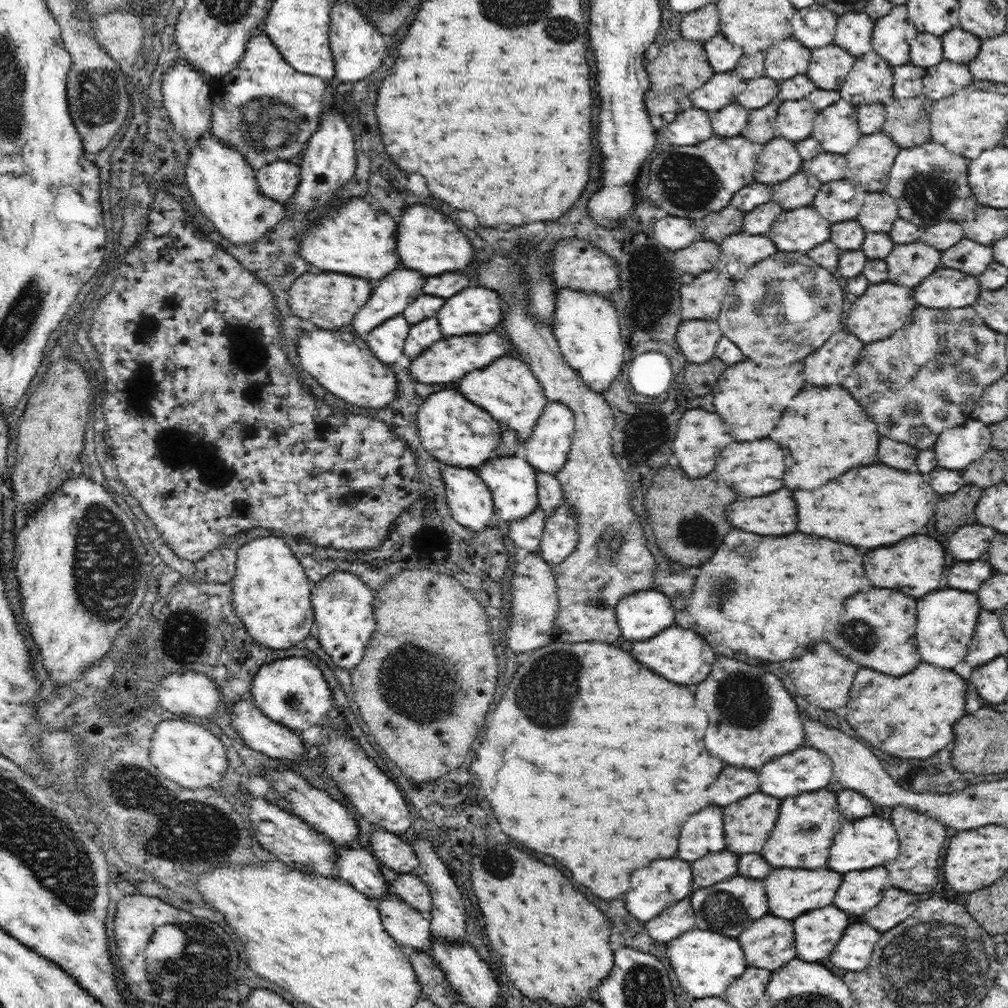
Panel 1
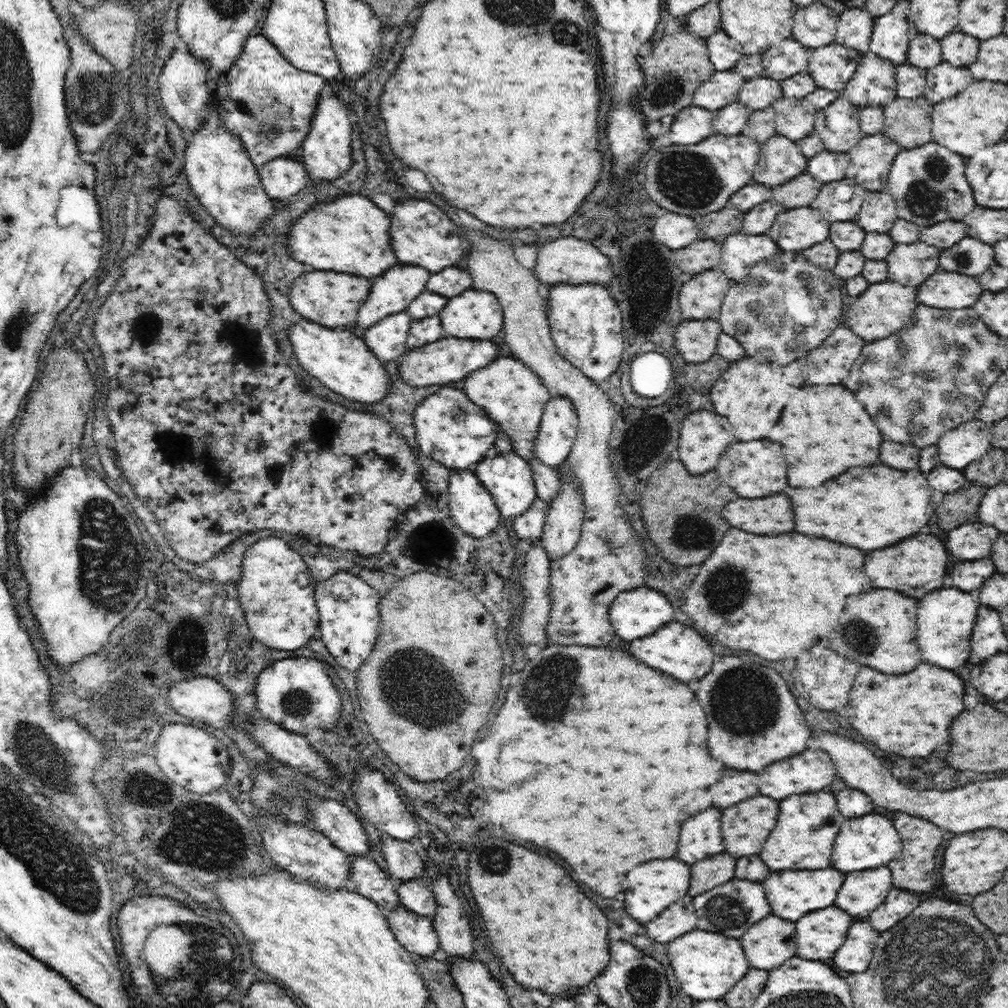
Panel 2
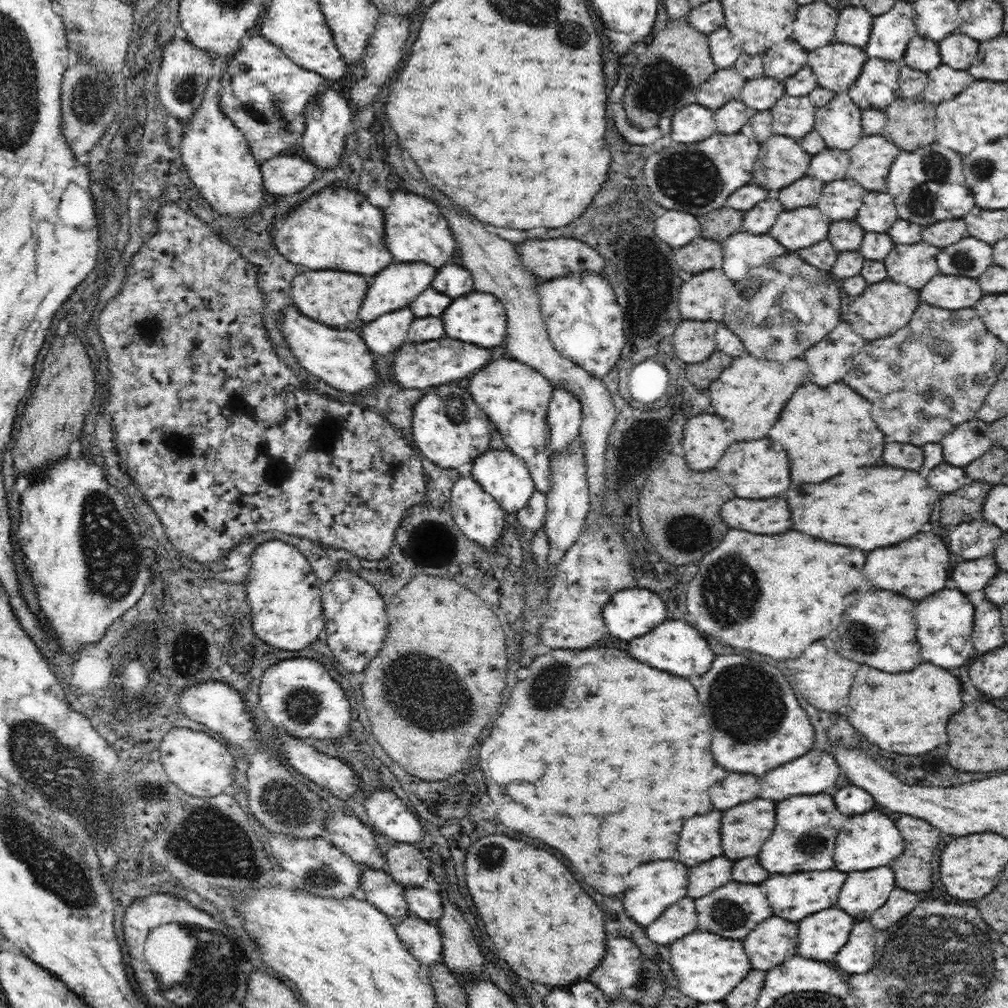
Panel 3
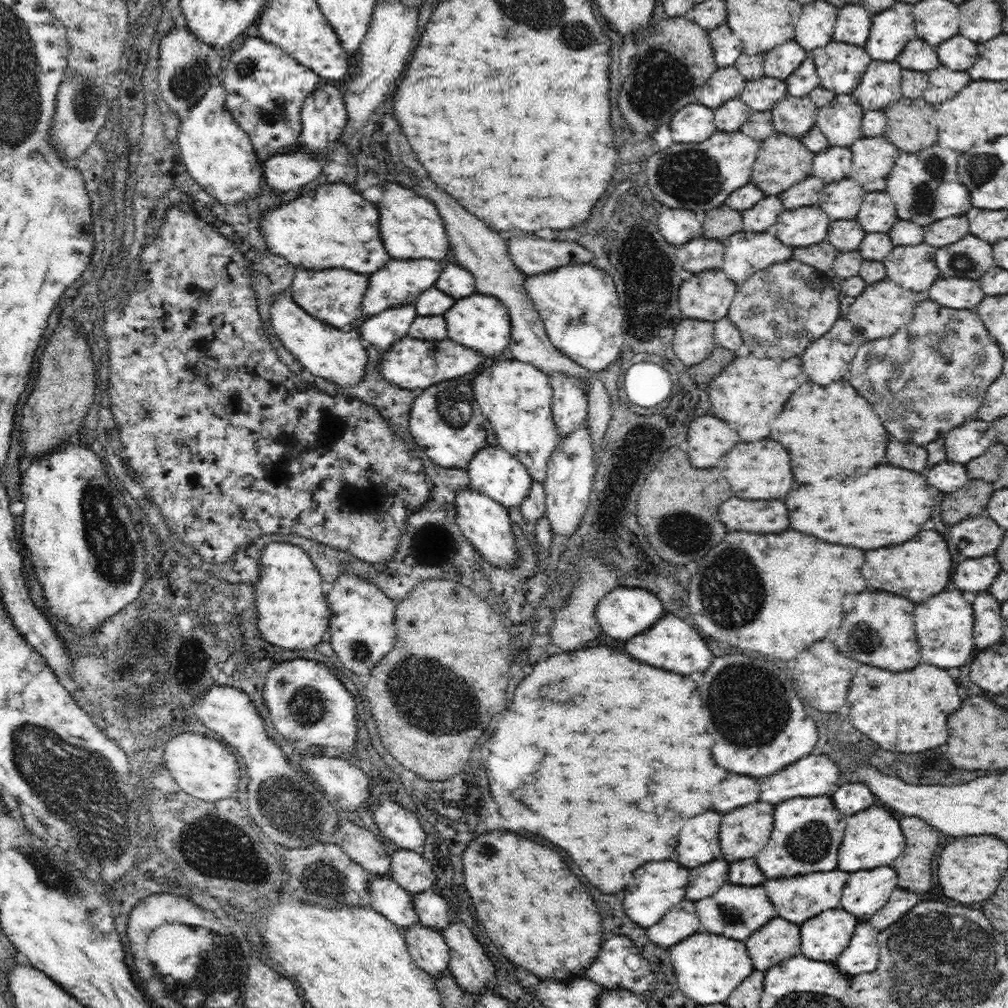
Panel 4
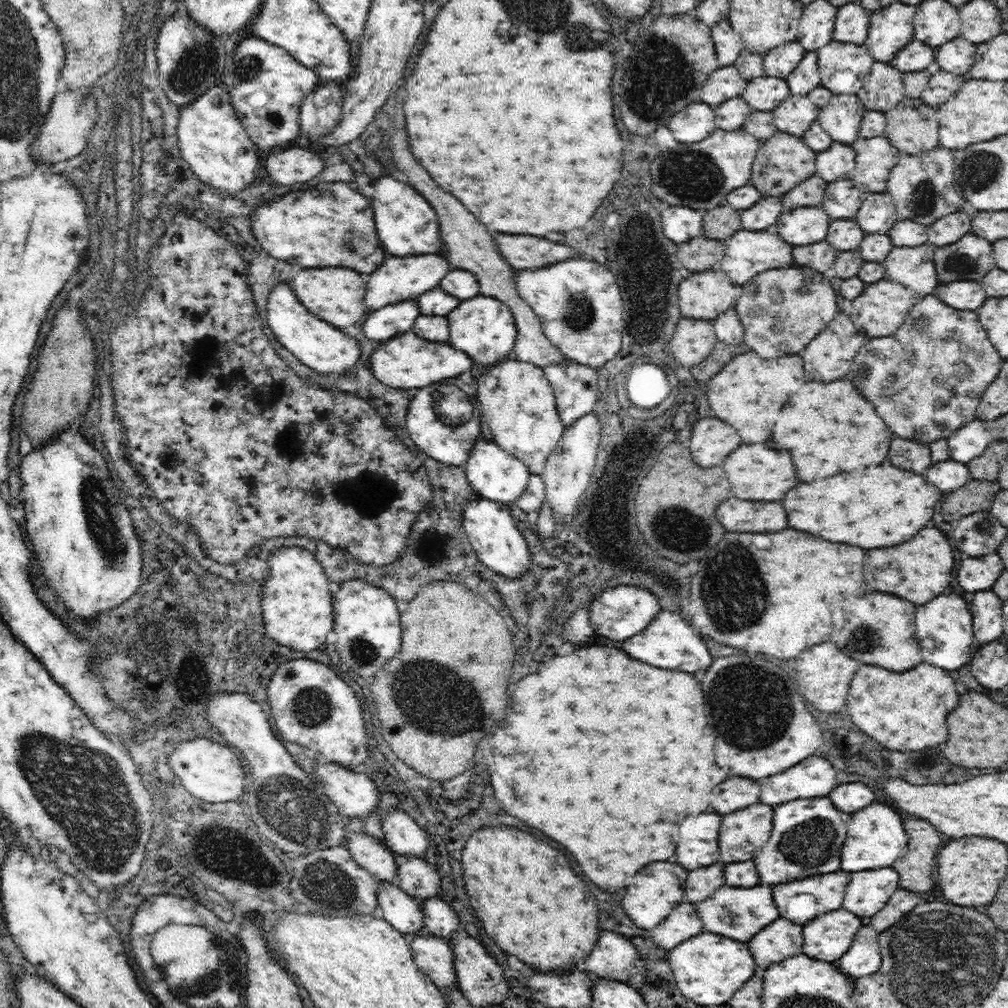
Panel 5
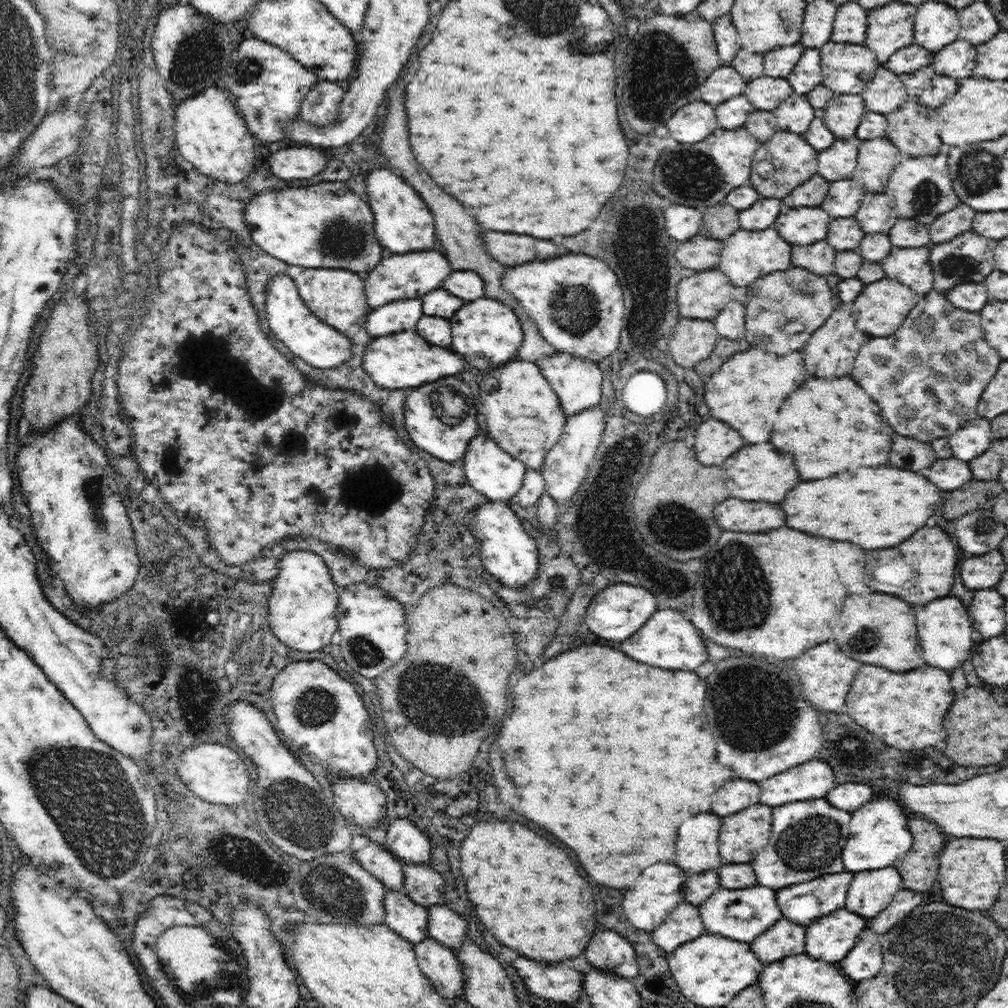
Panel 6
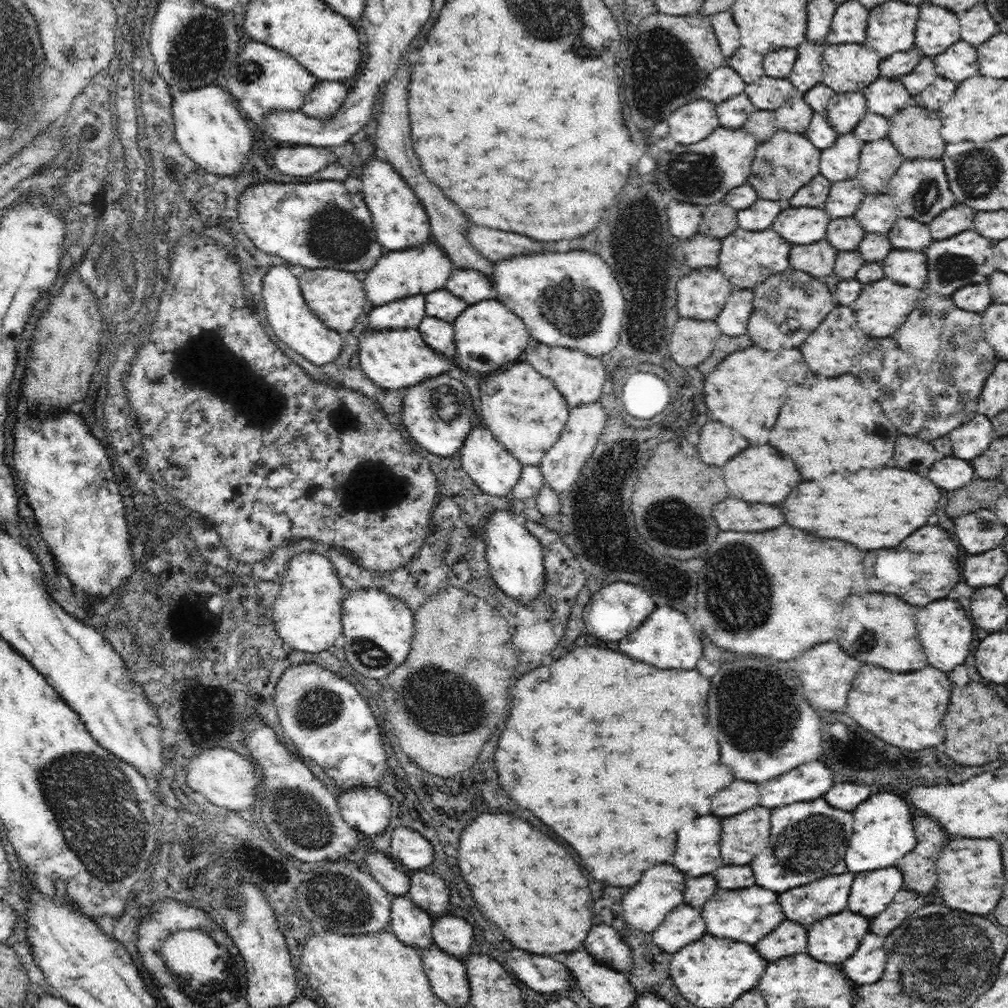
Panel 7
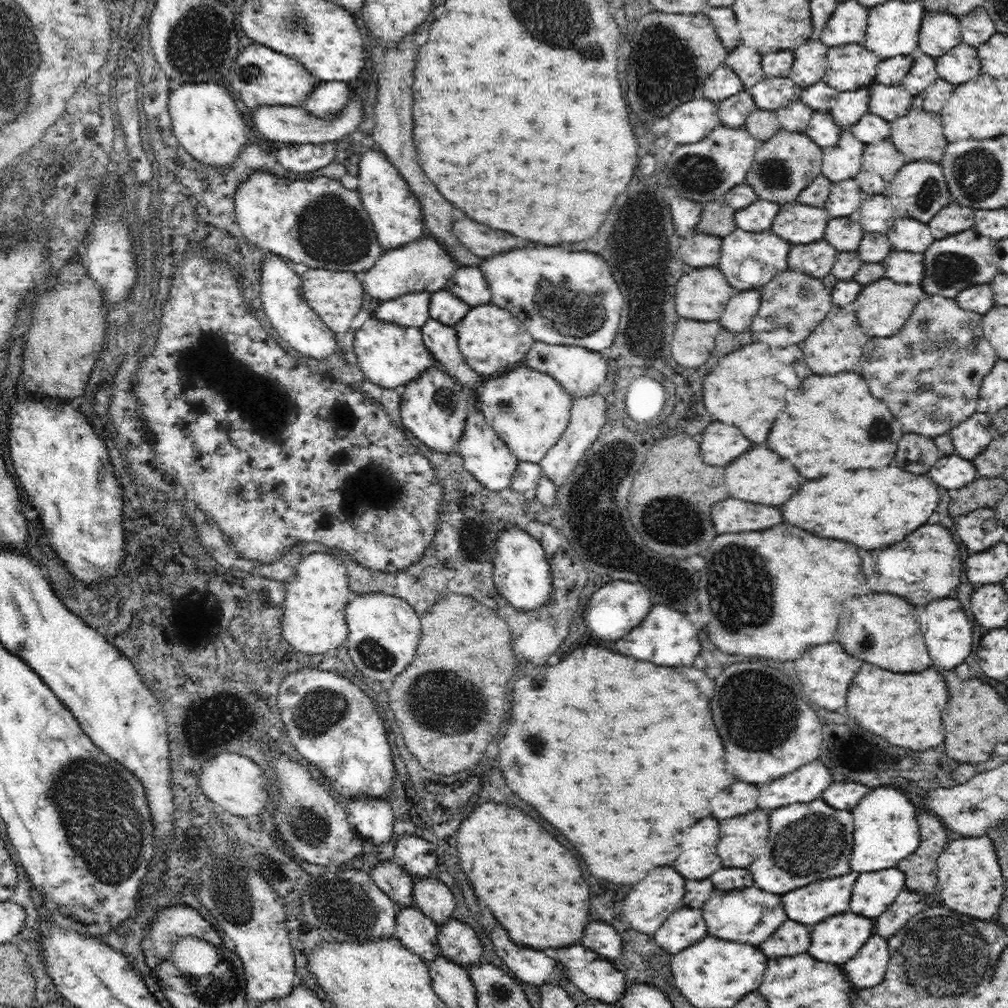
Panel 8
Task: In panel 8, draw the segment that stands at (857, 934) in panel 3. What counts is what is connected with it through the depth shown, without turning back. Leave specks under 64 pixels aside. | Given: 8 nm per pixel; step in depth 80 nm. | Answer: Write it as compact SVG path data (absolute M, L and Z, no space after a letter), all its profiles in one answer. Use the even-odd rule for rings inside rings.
M874 934L868 938L864 948L860 948L860 952L844 964L844 970L858 988L872 988L884 980L888 958L890 952L886 940Z

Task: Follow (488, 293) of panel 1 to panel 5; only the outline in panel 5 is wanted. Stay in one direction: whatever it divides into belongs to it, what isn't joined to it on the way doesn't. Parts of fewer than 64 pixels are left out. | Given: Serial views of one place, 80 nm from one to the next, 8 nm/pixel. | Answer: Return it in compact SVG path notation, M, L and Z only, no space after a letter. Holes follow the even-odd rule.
M482 294L461 301L458 308L448 314L450 344L458 350L464 350L482 366L503 361L513 349L517 337L516 323L510 310L507 304Z

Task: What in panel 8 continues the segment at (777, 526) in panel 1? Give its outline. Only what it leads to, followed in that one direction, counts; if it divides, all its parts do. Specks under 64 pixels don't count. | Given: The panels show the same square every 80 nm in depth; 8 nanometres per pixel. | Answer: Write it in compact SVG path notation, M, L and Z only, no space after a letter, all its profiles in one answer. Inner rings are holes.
M726 498L712 506L712 520L718 534L766 530L782 522L782 512L774 506Z

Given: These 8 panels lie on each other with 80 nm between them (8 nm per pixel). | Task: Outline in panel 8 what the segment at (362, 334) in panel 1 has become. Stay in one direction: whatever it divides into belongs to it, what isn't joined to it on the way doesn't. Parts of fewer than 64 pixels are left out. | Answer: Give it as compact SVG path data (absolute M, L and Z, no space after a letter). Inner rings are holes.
M423 237L398 248L384 250L374 268L366 272L364 288L372 298L378 298L380 302L412 292L435 293L445 288L446 282L454 276L454 270L456 264L451 253L436 239Z

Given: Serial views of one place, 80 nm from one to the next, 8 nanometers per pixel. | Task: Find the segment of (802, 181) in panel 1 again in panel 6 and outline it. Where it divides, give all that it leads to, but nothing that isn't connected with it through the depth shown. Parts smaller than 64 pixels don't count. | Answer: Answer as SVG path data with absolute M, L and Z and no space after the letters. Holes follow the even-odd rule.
M816 173L781 200L788 209L798 208L798 206L820 207L829 191L830 183L829 180Z

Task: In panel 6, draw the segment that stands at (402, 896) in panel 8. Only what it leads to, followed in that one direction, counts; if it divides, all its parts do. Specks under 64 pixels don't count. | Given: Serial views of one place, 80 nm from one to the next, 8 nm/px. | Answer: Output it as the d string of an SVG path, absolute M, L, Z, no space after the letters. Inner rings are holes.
M364 837L354 846L356 860L387 889L404 890L403 862L385 848Z

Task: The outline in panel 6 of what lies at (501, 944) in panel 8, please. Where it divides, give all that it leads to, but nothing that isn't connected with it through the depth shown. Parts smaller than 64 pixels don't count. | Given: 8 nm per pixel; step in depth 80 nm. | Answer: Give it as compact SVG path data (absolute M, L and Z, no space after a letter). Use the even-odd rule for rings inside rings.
M518 956L514 960L516 970L524 980L526 986L530 988L532 994L540 996L551 1004L576 1004L576 1000L583 998L583 972L570 968L566 962L544 964L536 960L526 960L524 956Z

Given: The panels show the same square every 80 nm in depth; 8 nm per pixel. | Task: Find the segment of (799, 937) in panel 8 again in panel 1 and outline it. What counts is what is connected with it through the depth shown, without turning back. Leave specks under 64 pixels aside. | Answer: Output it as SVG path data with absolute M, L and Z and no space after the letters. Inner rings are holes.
M764 916L746 928L738 940L750 966L776 971L796 958L794 928L784 918Z

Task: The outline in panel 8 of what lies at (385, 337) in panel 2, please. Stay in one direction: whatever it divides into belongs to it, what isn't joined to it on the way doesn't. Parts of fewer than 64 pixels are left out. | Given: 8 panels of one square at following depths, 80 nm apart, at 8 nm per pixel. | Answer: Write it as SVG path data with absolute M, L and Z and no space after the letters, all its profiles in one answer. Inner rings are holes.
M412 292L380 302L373 316L392 324L421 328L430 317L431 294L432 292Z

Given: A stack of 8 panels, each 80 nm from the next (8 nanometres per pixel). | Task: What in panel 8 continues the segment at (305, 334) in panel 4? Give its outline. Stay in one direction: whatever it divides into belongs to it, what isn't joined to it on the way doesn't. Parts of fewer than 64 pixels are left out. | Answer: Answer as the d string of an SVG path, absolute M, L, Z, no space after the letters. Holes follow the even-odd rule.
M267 252L264 258L266 260L262 260L260 266L261 299L263 310L278 331L278 336L282 336L294 350L316 360L328 358L332 352L337 352L338 342L334 339L334 332L303 298L301 277L292 269L292 264L272 252Z

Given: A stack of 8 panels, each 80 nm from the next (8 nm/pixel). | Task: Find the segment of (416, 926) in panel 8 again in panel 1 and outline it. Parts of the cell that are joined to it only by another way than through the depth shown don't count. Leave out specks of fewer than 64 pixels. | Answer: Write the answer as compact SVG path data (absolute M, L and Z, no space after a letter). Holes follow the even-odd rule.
M336 847L338 879L348 882L358 892L373 899L381 897L390 886L380 871L375 855L362 847Z

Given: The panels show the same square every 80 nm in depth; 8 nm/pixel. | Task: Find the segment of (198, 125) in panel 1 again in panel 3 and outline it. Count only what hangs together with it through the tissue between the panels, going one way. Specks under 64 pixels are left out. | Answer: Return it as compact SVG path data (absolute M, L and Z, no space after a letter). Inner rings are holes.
M172 37L164 46L161 68L157 76L157 89L165 109L182 123L190 120L196 108L202 104L206 87L213 76L213 60L214 56L196 48L196 45L187 39Z

